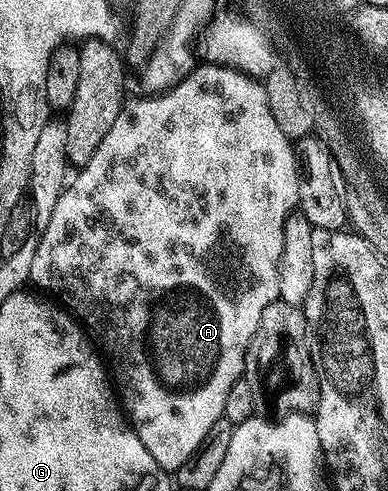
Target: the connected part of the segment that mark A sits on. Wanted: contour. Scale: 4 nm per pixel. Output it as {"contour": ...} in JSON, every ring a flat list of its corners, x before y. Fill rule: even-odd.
{"contour":[[199,63,187,77,166,92,139,95,136,101,128,100,113,127,109,127,105,139,101,139,101,147,93,151,93,159,89,159,89,163,82,165,76,173,79,174,70,178,67,188,57,199,49,223,42,226,43,234,38,234,30,284,62,302,90,330,109,362,109,373,125,416,141,443,145,443,145,451,157,459,162,469,177,470,181,463,195,454,197,447,201,447,205,435,209,435,209,427,223,420,229,390,248,368,251,340,257,331,257,323,261,323,261,313,269,303,279,300,279,260,285,237,284,223,299,203,301,166,295,156,292,138,277,127,277,119,273,119,269,107,267,87,262,80,227,65]]}

